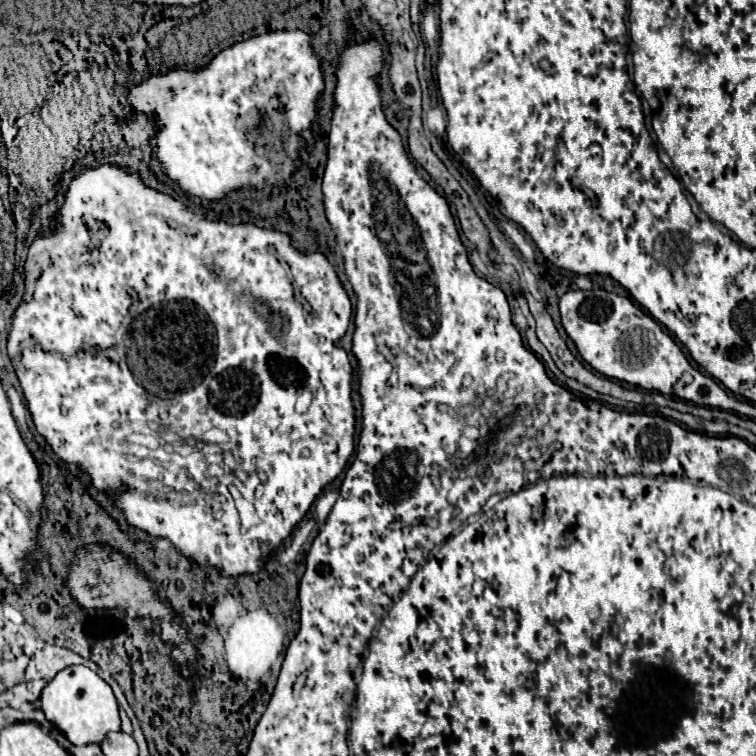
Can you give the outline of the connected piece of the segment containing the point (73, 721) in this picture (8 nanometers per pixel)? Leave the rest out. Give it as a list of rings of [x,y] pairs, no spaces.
[[[72,665],[60,671],[44,687],[40,701],[42,701],[42,711],[46,719],[52,725],[56,725],[72,745],[80,747],[80,745],[90,745],[90,743],[102,743],[106,733],[120,731],[118,701],[110,685],[84,665]]]

